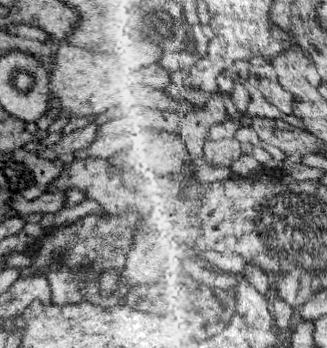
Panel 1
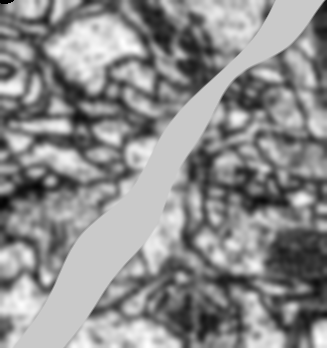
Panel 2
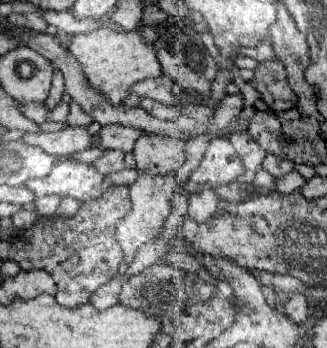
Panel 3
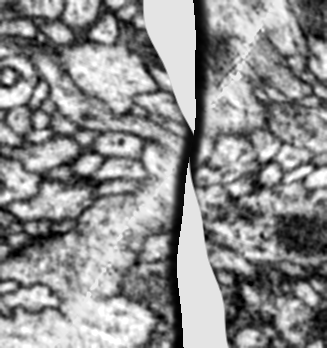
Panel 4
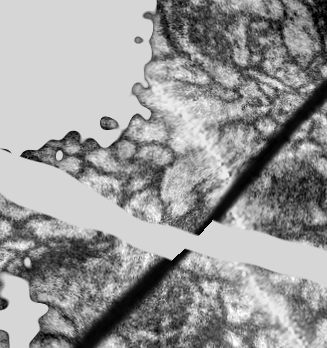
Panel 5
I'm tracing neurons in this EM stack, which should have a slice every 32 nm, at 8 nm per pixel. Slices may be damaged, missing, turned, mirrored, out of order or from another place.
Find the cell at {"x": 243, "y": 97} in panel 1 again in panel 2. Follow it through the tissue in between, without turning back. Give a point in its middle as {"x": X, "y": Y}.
{"x": 240, "y": 117}

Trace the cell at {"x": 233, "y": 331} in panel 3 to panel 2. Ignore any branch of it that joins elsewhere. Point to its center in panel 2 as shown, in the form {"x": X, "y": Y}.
{"x": 257, "y": 335}

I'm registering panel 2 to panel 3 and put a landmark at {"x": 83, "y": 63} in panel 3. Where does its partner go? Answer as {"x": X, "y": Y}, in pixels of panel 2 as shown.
{"x": 61, "y": 58}

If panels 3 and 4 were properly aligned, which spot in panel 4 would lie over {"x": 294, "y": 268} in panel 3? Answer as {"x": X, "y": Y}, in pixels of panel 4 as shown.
{"x": 291, "y": 256}

